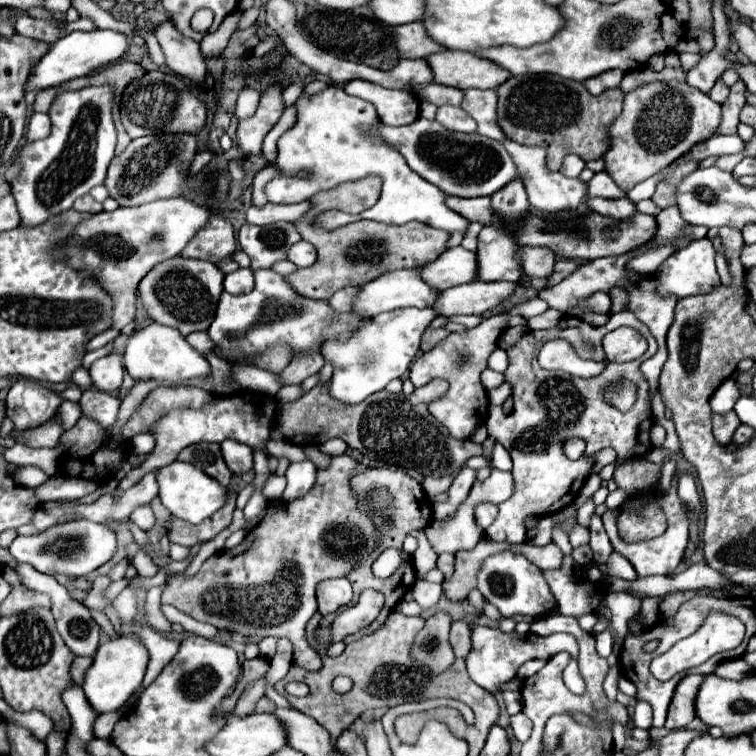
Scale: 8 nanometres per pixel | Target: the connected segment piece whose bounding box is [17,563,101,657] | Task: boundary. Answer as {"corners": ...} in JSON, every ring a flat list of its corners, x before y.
{"corners":[[21,563,19,569,17,569,17,573,19,573,23,585,27,585,27,587,33,589,33,591,47,593,47,595,51,597,51,609,53,609,53,615,55,615,55,621,57,621,57,629,59,629,59,633,61,633,65,645,67,645,75,655,93,657,93,655,97,653,97,647,99,647,101,627,95,623,95,619,91,617,89,609,87,609,83,603,71,599,69,593,67,593,67,589,65,589,61,583,57,583,55,577,45,575,45,573,39,573,35,567,31,567,31,565,27,565,27,563]]}

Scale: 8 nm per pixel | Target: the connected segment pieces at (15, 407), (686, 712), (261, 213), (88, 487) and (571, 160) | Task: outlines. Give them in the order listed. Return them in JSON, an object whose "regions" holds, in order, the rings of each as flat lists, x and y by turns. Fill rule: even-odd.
{"regions":[[[19,379,13,383,13,387,7,393,5,407,7,417,13,419,15,429,33,429,45,421,49,421,55,415,55,409,61,405,61,397,55,391,45,389,43,385]],[[685,675,671,699,669,705,669,715,665,721,665,729,683,729,695,719,695,697,699,691,699,685,703,683,705,675]],[[309,201,297,203,297,205,275,205,275,203,265,203,261,209,259,207,249,207,247,211,247,223,253,225,269,225,277,221,299,221,307,211,311,209]],[[57,475,51,481,37,487,37,495,43,501,57,501,57,499,80,499,99,487,99,481,89,481,81,477,65,477]],[[567,155,561,165,561,173,565,177,579,177,579,173,585,169,585,161,579,155]]]}

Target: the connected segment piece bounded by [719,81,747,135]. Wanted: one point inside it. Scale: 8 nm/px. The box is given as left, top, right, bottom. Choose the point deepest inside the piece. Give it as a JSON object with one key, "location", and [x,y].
{"location":[736,100]}

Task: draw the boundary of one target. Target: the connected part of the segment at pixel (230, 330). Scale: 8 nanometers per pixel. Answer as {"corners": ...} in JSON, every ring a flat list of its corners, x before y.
{"corners":[[271,269,257,271,257,285,247,295,223,293,215,321,209,327,209,337,223,355,243,357,245,361,229,361,231,365,253,365,253,357,265,353,273,345,285,345,291,349,291,365,281,373,285,385,301,383,309,375,317,373,325,361,321,347,331,337,351,337,363,317,352,312,337,313,329,301,311,301,309,297,299,297,287,285,287,279]]}

